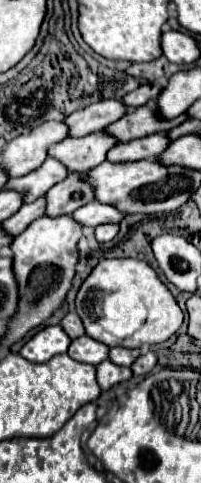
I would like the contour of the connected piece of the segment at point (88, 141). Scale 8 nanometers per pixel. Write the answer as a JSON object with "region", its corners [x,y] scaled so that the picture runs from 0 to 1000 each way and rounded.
{"region":[[[478,273],[408,286],[318,286],[239,306],[239,323],[308,335],[338,356],[428,356],[527,331],[527,315],[577,298],[577,286],[527,273]]]}

